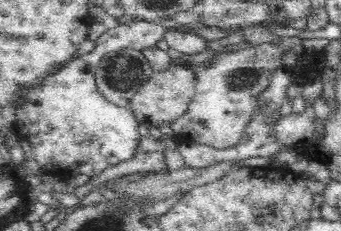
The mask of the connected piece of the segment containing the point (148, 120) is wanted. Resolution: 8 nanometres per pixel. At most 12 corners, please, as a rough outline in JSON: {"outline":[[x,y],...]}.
{"outline":[[154,72],[128,109],[147,128],[172,126],[195,96],[196,73]]}

